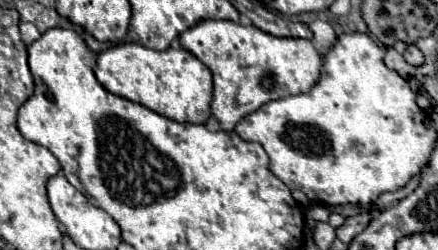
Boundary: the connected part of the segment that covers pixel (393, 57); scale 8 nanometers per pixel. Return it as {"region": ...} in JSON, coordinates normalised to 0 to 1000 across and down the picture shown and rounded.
{"region":[[[888,188],[884,212],[879,212],[879,260],[893,268],[893,276],[902,276],[902,284],[906,284],[916,308],[925,308],[925,316],[934,316],[934,308],[947,300],[947,268],[934,260],[934,252],[920,236],[920,220],[906,212],[897,188]]]}

